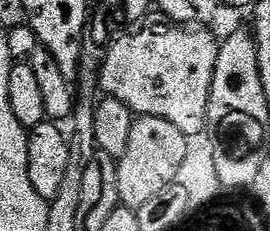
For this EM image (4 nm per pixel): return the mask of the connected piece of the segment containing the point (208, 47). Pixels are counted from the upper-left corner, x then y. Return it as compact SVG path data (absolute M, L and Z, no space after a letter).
M172 21L166 22L164 25L166 27L145 27L145 26L142 26L140 29L137 29L137 30L142 29L142 31L137 31L134 33L134 35L122 34L120 37L114 38L112 40L112 42L110 42L107 50L104 52L104 55L103 55L103 58L101 61L101 70L99 72L99 87L100 87L100 90L102 92L104 92L104 94L106 96L108 96L108 98L118 99L119 101L123 101L123 105L127 105L128 107L130 107L132 109L134 116L140 117L142 115L150 115L151 117L163 117L163 121L171 121L171 125L175 125L175 129L179 129L179 133L183 133L187 137L194 137L193 135L199 134L200 131L202 134L202 132L204 132L206 130L206 127L207 127L206 126L206 123L208 121L207 105L209 104L209 98L211 97L211 77L215 77L215 57L217 56L219 39L218 39L218 36L215 37L212 35L211 32L205 31L205 30L209 30L209 29L206 29L204 26L201 26L201 25L178 25Z

